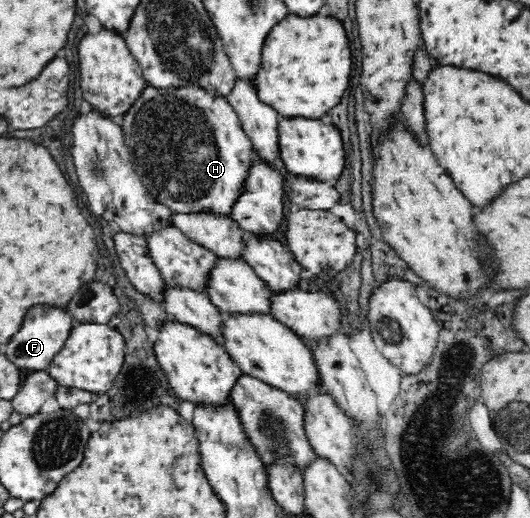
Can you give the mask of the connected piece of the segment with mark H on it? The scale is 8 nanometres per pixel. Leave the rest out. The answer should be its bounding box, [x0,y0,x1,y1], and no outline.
[119,84,252,214]

